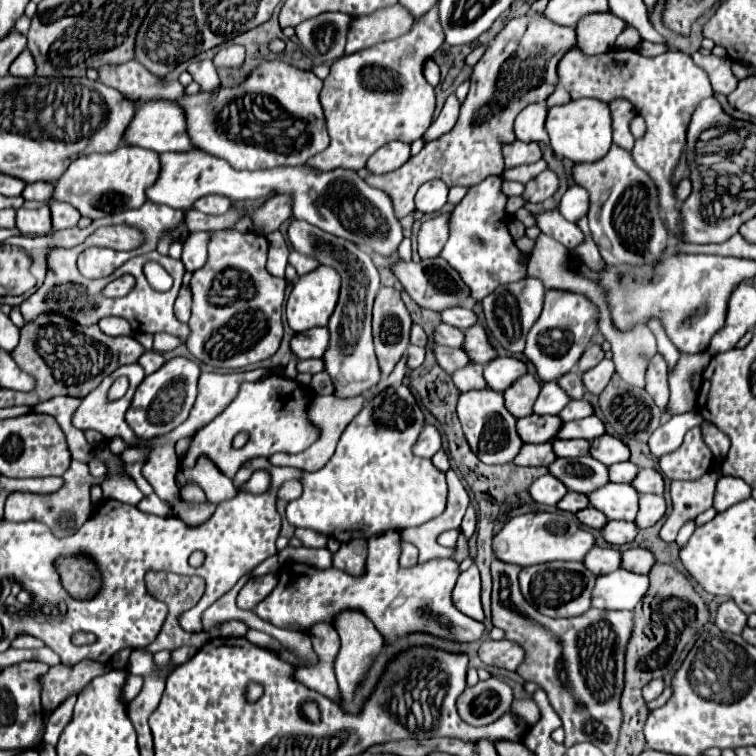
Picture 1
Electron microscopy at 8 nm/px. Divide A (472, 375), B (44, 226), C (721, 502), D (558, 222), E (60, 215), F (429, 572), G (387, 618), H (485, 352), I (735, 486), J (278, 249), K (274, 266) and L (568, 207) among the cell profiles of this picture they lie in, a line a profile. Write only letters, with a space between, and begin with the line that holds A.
A
B
C I
D
E
F G
H
J K
L

